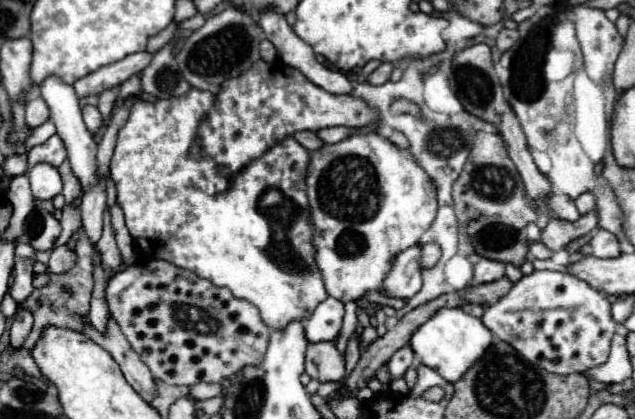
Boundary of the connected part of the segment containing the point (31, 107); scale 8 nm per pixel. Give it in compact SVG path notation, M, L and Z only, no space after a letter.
M40 96L26 102L26 124L30 128L36 128L36 126L44 124L48 118L50 118L50 110Z

